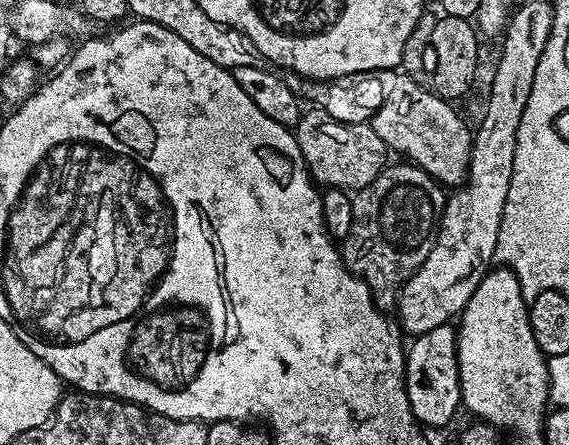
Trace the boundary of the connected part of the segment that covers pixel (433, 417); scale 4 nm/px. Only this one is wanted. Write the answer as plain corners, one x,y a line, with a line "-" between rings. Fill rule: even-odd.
442,324
433,326
433,330
425,330
425,334
410,341
406,354
407,393
415,419
428,429
445,427
454,418
455,411
460,411
463,403
457,362
456,329
451,324

